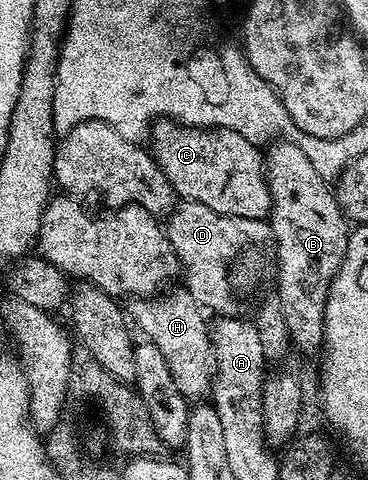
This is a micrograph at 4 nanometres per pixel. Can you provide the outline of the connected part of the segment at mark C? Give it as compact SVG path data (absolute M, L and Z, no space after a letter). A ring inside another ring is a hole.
M159 119L151 126L148 132L148 147L152 152L154 160L158 162L158 167L164 173L164 177L169 181L174 189L175 196L181 197L183 200L191 203L199 203L200 205L208 205L208 209L212 209L216 213L224 213L228 217L248 217L249 219L266 219L270 214L270 194L266 185L266 176L264 174L264 155L255 144L249 143L244 137L240 137L240 133L229 131L223 127L188 127L181 123L176 123L169 119Z

